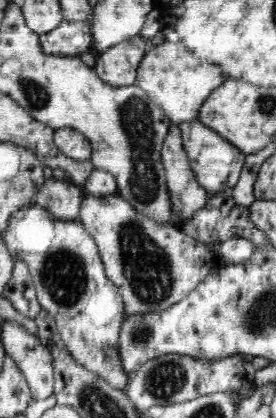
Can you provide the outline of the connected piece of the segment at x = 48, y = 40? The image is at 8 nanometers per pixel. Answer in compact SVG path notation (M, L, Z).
M63 19L51 32L39 35L44 53L80 56L91 48L91 22L89 19L70 21Z

